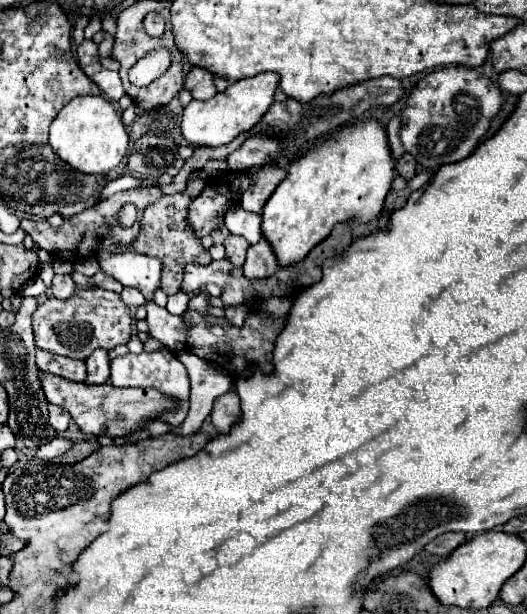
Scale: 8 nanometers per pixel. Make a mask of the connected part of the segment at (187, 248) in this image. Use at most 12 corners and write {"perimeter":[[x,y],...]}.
{"perimeter":[[208,173],[144,209],[136,249],[158,257],[162,291],[180,291],[184,265],[212,257],[188,225]]}

